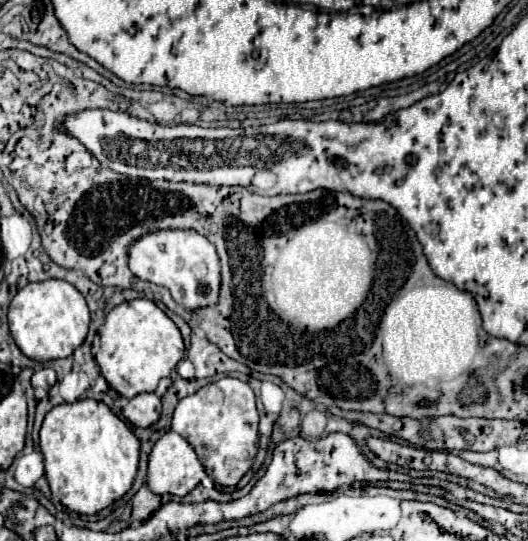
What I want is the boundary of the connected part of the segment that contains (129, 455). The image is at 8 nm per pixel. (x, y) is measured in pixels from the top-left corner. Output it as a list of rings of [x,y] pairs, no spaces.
[[[81,398],[51,408],[41,426],[45,476],[53,498],[79,514],[97,514],[119,500],[133,484],[139,464],[139,440],[129,426],[99,400]]]

